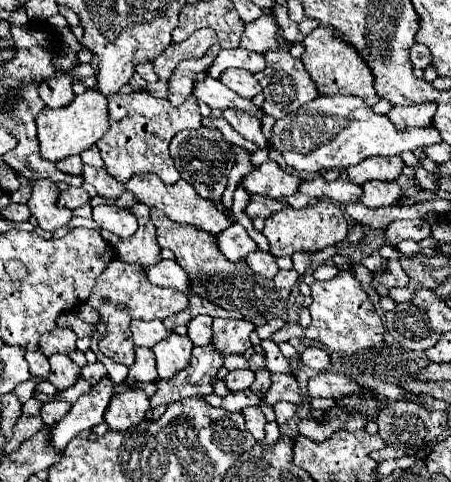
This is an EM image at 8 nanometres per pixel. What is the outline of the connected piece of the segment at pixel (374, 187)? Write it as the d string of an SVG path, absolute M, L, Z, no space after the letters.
M371 181L363 183L363 193L359 197L359 203L377 209L377 207L389 207L399 199L399 185L395 181Z

